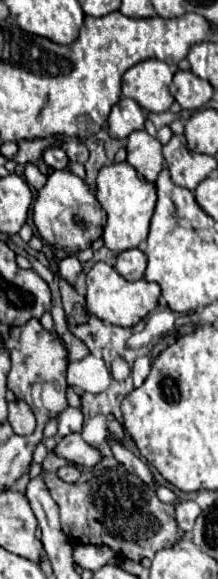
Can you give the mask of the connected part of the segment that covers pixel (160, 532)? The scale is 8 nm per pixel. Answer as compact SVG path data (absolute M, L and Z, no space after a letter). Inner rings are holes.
M121 466L83 484L67 484L55 472L43 474L43 482L59 506L61 530L75 544L105 544L115 554L141 562L143 558L151 560L161 548L171 548L181 536L175 524L175 508L163 504L155 490Z

